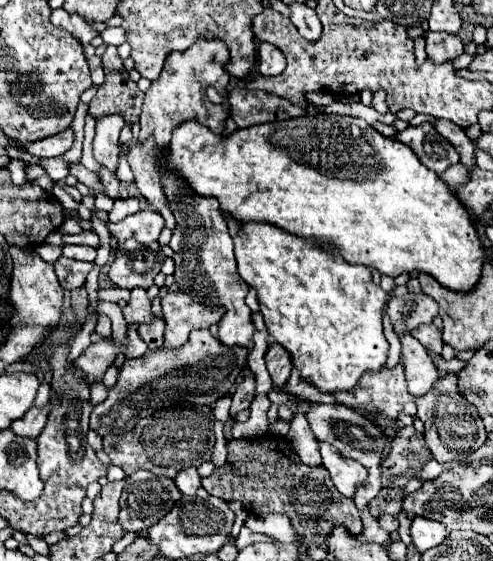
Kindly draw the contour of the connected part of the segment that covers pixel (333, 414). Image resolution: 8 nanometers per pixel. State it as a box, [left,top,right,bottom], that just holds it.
[306,403,388,509]

